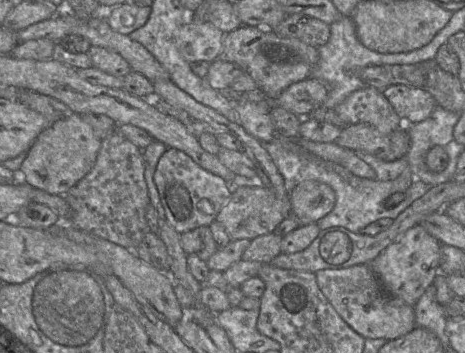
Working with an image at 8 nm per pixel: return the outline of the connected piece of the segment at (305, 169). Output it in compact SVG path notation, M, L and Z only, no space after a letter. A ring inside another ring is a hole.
M278 136L261 144L289 188L303 181L315 180L329 185L335 191L336 202L333 209L316 222L320 230L343 227L353 233L360 233L363 228L379 219L394 220L431 188L430 185L416 179L411 169L406 169L391 181L369 180L355 176L334 162L317 158L305 151L292 150L284 145Z

